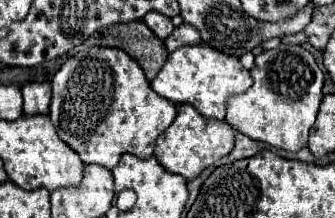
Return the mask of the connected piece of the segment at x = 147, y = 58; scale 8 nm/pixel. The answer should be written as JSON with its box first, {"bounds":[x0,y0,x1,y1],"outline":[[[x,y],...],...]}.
{"bounds":[89,20,169,80],"outline":[[[143,20],[111,24],[107,28],[101,28],[89,38],[89,44],[125,50],[133,60],[139,62],[149,80],[157,76],[169,54],[165,44],[145,26]]]}

